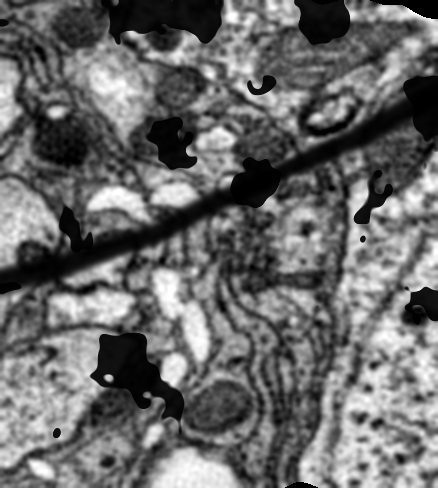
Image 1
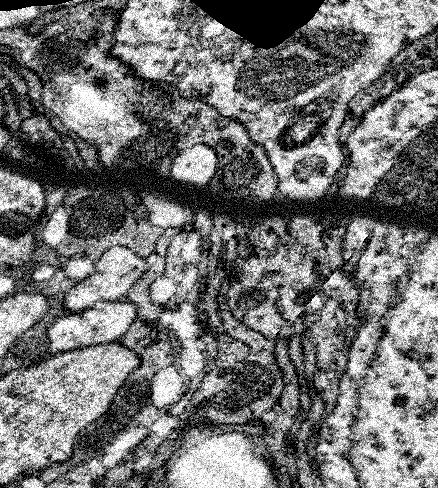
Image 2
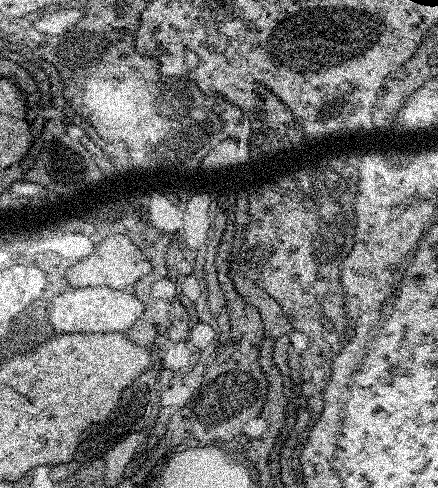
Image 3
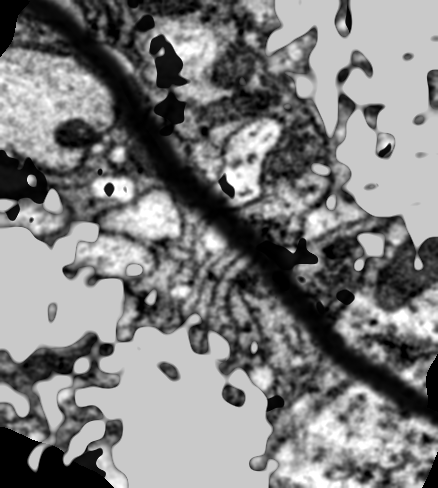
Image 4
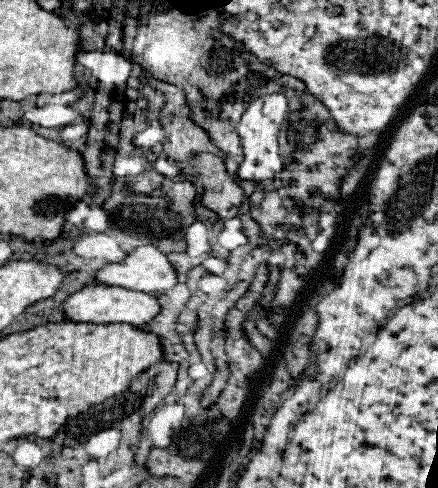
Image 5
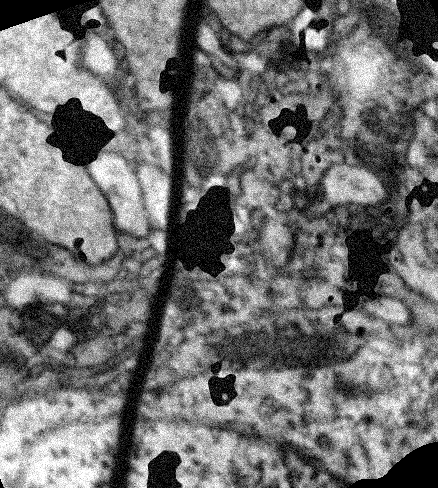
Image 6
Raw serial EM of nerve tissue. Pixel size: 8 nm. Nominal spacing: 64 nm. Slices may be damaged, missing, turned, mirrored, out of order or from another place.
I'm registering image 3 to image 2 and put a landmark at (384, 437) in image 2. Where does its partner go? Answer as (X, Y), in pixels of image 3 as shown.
(370, 445)

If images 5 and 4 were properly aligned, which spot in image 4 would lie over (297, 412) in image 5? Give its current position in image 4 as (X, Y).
(290, 425)

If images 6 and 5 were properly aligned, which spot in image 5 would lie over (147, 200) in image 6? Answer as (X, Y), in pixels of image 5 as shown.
(137, 286)

